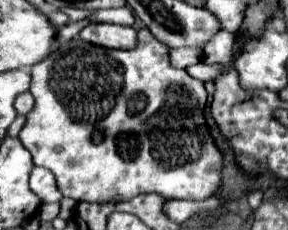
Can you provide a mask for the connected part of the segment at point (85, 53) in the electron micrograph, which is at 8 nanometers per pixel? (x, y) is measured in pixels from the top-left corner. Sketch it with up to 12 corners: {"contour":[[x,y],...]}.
{"contour":[[148,29],[32,67],[20,141],[74,201],[206,199],[208,93]]}

